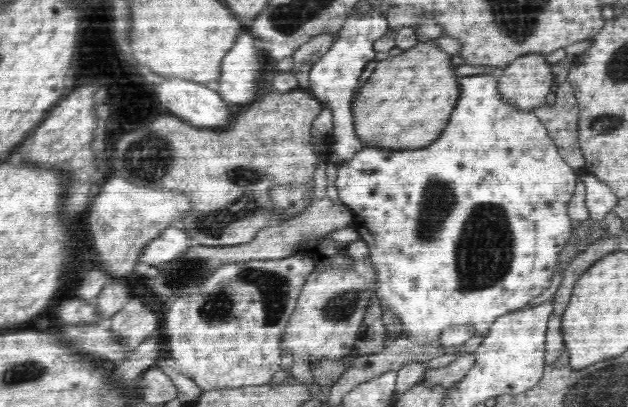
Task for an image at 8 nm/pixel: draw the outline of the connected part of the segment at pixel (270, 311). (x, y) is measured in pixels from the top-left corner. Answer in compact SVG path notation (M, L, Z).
M297 254L276 260L219 264L209 278L203 280L199 289L185 295L185 298L177 298L169 306L163 326L163 332L167 336L167 354L187 370L187 376L195 380L195 384L199 384L203 391L267 383L280 370L281 342L287 322L295 310L303 285L315 266L311 257Z

